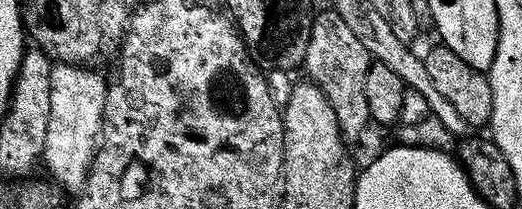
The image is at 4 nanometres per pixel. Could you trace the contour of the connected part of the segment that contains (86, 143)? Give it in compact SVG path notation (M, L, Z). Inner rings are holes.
M57 63L51 73L51 114L42 158L55 183L67 191L82 190L102 134L108 82L90 69Z

